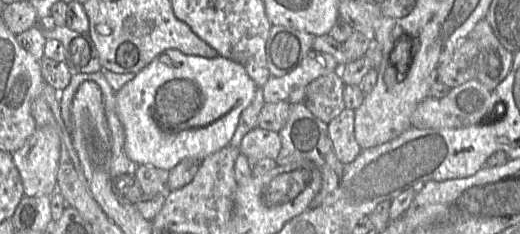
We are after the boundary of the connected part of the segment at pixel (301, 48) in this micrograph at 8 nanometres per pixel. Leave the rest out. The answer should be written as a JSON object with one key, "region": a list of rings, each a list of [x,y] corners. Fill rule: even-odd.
{"region":[[[272,25],[266,41],[266,59],[270,75],[291,73],[313,49],[315,35],[294,28]]]}

